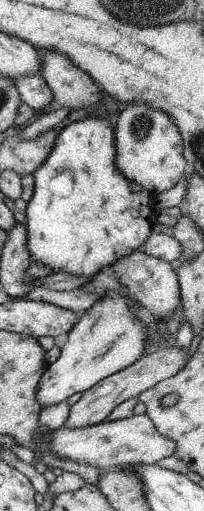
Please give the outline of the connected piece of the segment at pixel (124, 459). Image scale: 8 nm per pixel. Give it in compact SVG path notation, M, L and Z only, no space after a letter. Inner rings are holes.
M145 414L132 415L116 421L103 421L81 429L69 429L62 425L49 433L48 445L49 451L59 459L65 457L81 465L93 465L101 471L131 463L157 464L159 460L173 455L175 451L175 441L160 435Z

